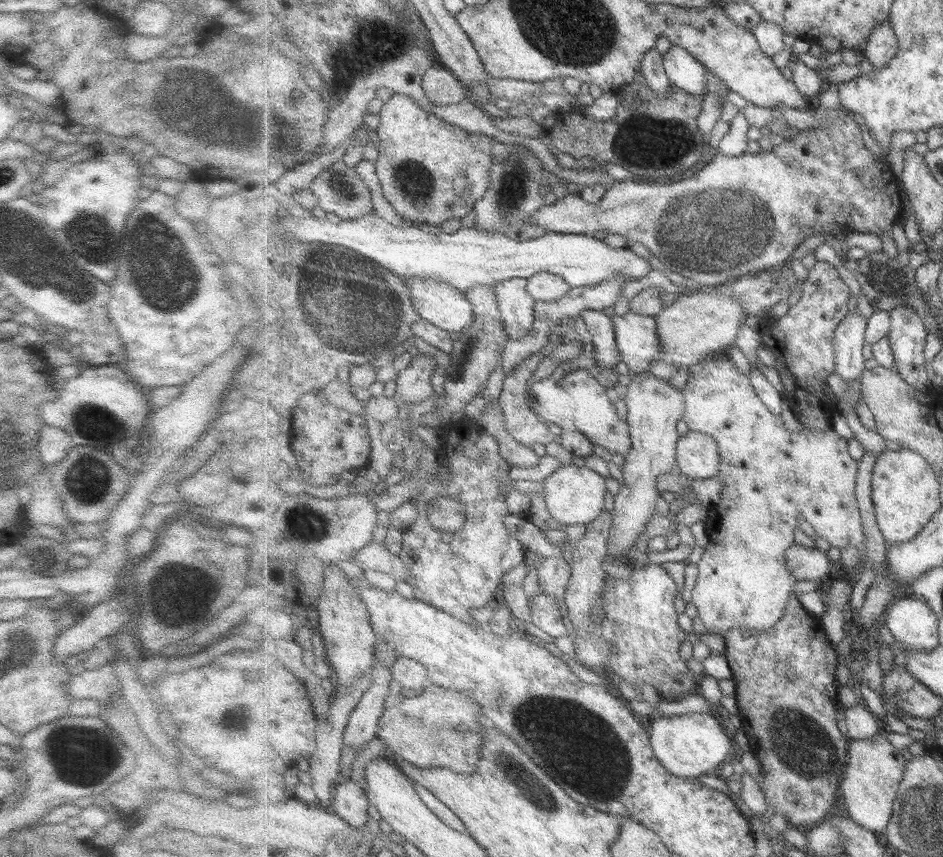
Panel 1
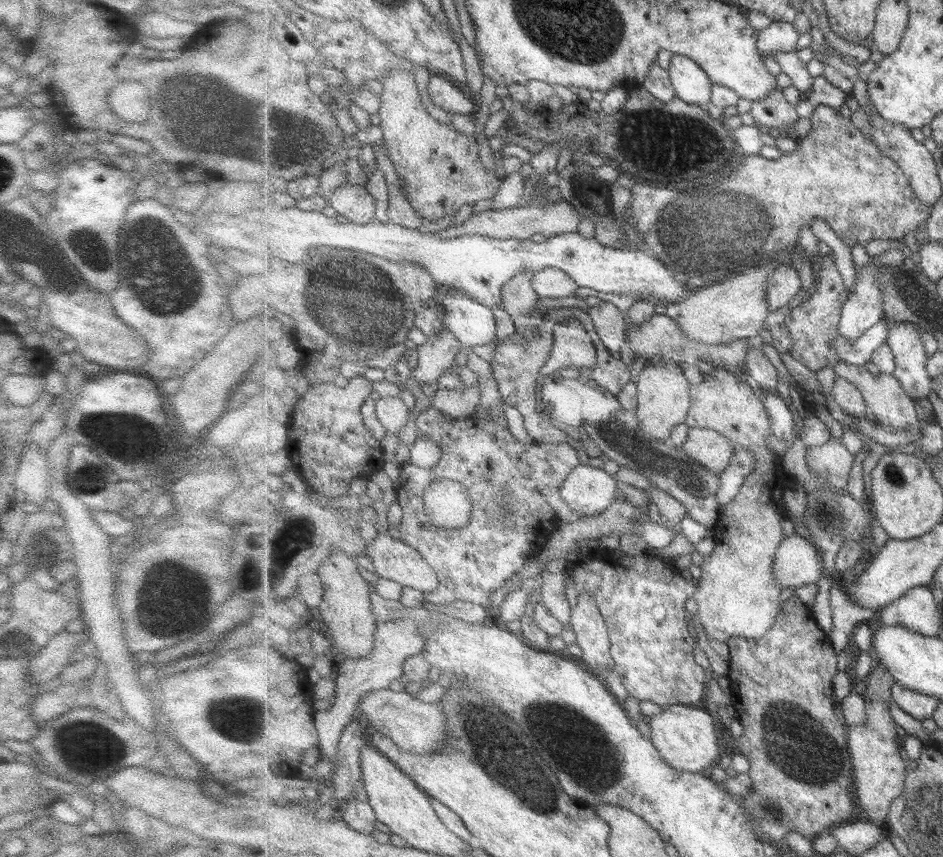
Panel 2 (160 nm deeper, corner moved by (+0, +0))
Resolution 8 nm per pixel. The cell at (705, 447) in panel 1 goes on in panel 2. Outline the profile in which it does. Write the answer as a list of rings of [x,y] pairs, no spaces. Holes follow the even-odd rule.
[[[690,427],[689,436],[681,448],[693,460],[717,475],[729,468],[737,449],[720,432],[699,427]]]

